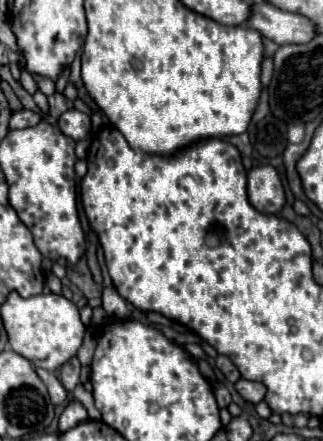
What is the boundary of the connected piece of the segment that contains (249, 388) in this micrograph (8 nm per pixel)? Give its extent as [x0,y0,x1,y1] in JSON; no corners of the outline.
[235,378,265,404]

